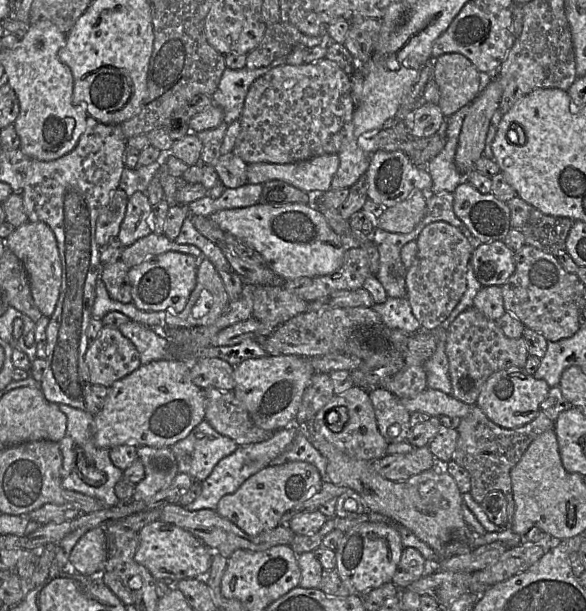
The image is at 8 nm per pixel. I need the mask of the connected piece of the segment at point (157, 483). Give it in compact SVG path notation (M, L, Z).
M137 447L137 458L143 463L144 478L135 485L131 501L154 496L171 484L179 473L176 458L170 447Z

